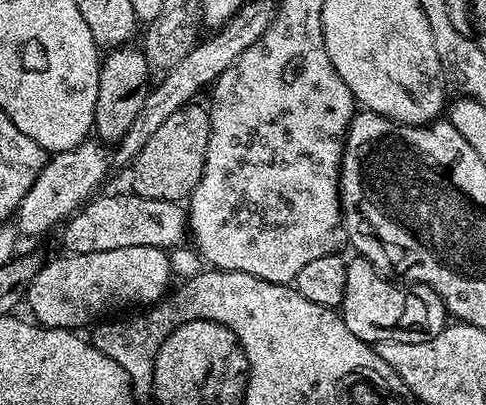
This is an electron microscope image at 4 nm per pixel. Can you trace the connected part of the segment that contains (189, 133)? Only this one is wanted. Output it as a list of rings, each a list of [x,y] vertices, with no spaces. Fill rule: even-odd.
[[[188,104],[173,112],[173,116],[169,116],[165,124],[161,124],[161,128],[153,132],[153,136],[149,136],[145,148],[141,148],[141,152],[133,160],[135,171],[131,174],[130,189],[134,193],[178,203],[190,199],[203,175],[211,131],[208,107],[195,105]]]

